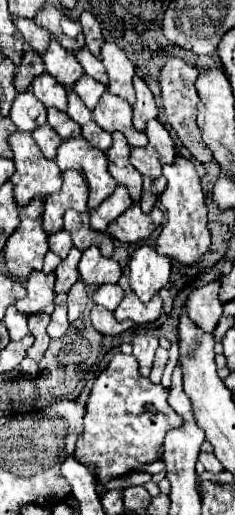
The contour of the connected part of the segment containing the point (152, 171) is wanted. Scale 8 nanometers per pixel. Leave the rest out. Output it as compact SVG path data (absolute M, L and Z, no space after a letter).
M148 121L146 127L146 137L148 137L148 145L142 149L132 149L130 153L130 163L148 177L160 177L162 175L162 167L172 163L178 155L176 151L176 143L170 137L168 129L158 121Z

